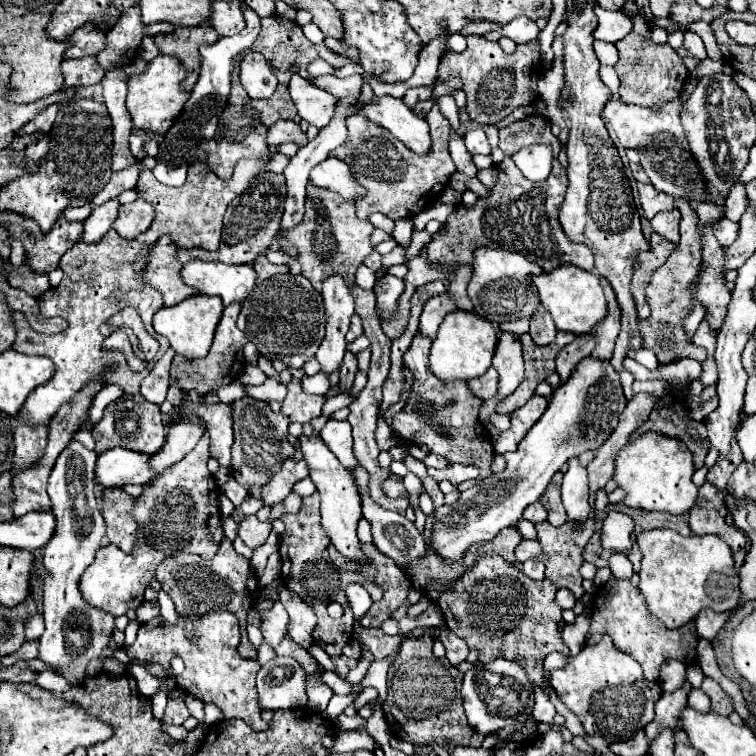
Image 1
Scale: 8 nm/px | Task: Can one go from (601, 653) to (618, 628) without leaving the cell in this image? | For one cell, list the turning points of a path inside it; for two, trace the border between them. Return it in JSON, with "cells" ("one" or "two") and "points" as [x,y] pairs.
{"cells":"two","points":[[585,645],[595,646],[605,635],[608,635],[618,650],[625,652],[640,664],[644,678],[651,681],[659,681]]}

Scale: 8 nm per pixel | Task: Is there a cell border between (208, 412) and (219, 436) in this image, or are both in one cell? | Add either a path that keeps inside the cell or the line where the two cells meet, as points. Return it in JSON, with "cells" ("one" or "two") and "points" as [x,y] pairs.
{"cells":"one","points":[[216,421]]}

